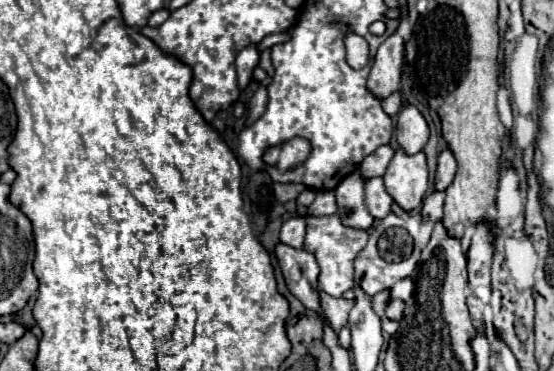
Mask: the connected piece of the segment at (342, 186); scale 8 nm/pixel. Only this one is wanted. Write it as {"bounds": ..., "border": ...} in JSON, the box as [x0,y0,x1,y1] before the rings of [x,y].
{"bounds":[335,169,375,231],"border":[[[355,169],[335,187],[337,217],[345,227],[367,231],[375,223],[365,205],[365,183],[367,179],[361,175],[359,169]]]}

